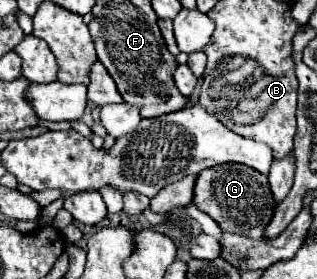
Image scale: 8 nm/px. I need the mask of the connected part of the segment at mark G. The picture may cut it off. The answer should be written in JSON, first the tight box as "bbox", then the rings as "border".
{"bbox":[193,163,275,239],"border":[[[223,163],[201,171],[197,175],[193,193],[193,205],[207,213],[213,221],[217,221],[223,231],[243,235],[249,239],[263,237],[263,229],[267,227],[267,221],[271,221],[275,209],[267,175],[241,163]]]}

